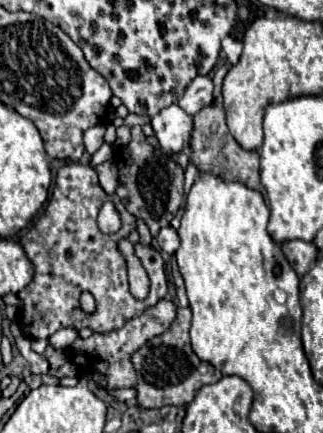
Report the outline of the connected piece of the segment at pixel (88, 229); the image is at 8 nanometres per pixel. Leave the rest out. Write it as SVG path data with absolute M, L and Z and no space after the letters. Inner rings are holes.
M64 164L60 170L58 170L58 176L56 176L56 188L52 192L52 198L50 202L46 204L46 210L44 214L34 222L34 226L22 236L22 244L24 244L24 250L28 254L28 258L34 262L34 268L36 268L36 274L34 274L34 280L28 284L28 288L24 288L20 292L20 298L24 300L24 306L20 310L20 326L24 330L24 334L28 338L48 338L52 336L56 330L64 328L64 326L70 326L70 328L92 328L94 332L110 332L114 328L120 328L128 318L134 318L138 314L142 314L148 306L154 306L162 296L166 296L166 276L164 276L164 260L160 256L158 250L154 248L144 248L142 244L136 244L134 252L138 254L144 270L148 272L148 278L150 278L150 292L146 296L146 300L136 300L130 290L128 290L128 268L126 268L126 258L120 254L118 250L118 244L120 240L124 240L130 232L136 230L136 216L132 216L124 204L120 202L120 198L114 194L114 196L106 196L106 192L100 188L98 184L98 178L96 178L96 172L94 168L90 166L82 166L82 164ZM110 200L114 202L114 206L118 208L120 216L122 216L122 228L120 232L116 234L102 234L98 224L96 224L96 216L98 216L98 210L100 206ZM82 292L90 292L96 300L96 312L92 316L84 314L80 304L78 304L78 298Z

